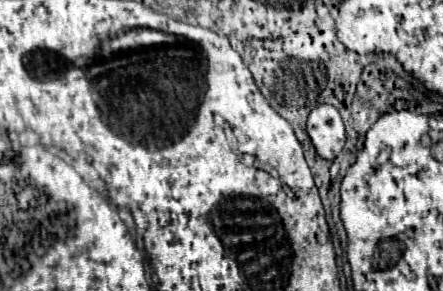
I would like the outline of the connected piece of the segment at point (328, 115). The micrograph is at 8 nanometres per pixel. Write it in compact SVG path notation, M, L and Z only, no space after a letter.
M318 105L308 117L306 131L320 157L336 159L342 153L346 143L346 131L340 111L336 107Z

